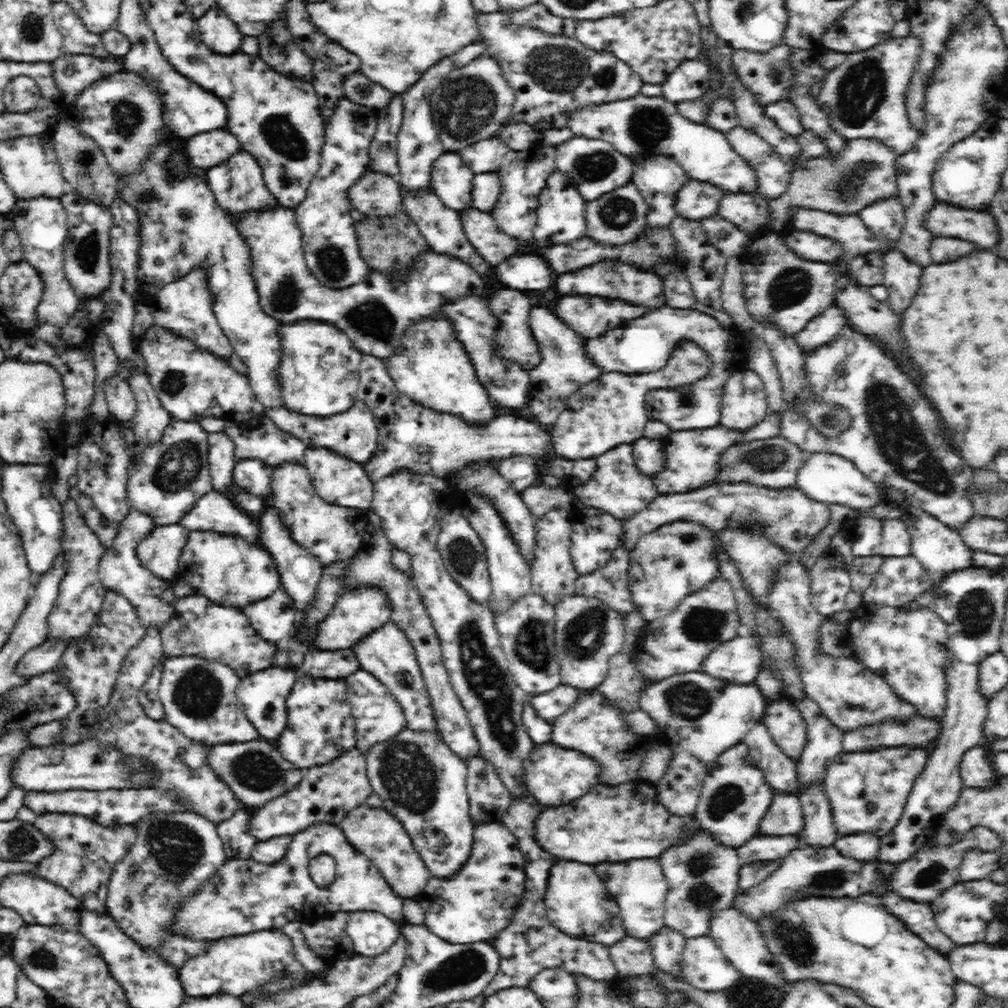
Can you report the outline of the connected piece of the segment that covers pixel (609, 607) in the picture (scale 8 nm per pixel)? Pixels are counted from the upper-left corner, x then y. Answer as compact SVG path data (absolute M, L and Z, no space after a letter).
M575 593L564 596L555 605L556 613L556 648L557 660L561 663L560 673L564 684L572 684L581 690L598 687L609 672L610 658L620 652L626 640L626 612L614 608L612 604L603 602L600 596L590 596L589 593Z

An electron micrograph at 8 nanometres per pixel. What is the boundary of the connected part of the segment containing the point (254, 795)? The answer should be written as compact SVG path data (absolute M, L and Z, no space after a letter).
M254 738L246 742L217 744L210 747L209 763L230 784L243 807L263 807L271 800L294 790L304 778L304 768L288 760L273 740Z

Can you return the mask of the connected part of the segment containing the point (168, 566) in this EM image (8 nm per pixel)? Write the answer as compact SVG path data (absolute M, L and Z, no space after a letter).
M153 523L135 541L134 553L143 568L157 579L177 579L178 556L186 540L187 528L176 524Z

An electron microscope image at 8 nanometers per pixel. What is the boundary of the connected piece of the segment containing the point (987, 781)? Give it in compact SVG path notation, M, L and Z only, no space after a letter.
M987 745L966 751L961 762L961 775L966 787L980 789L994 788L1001 777L993 767Z

